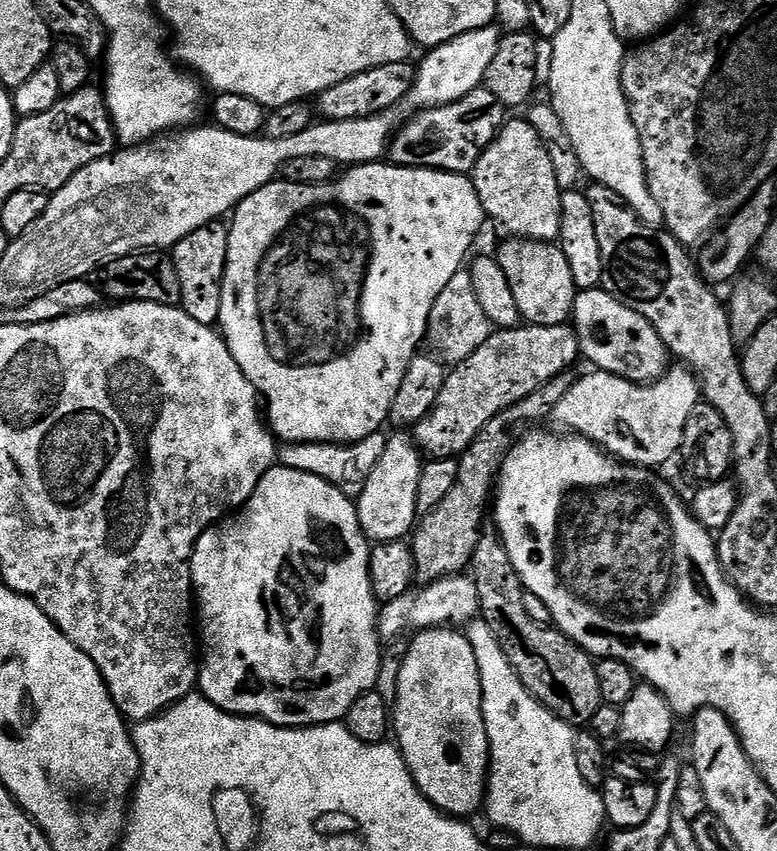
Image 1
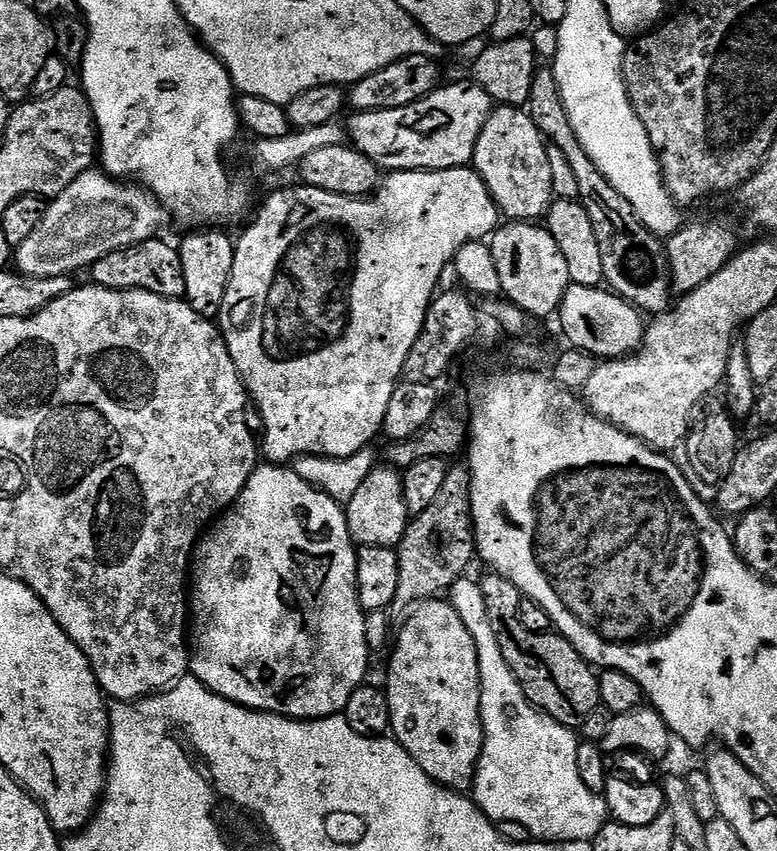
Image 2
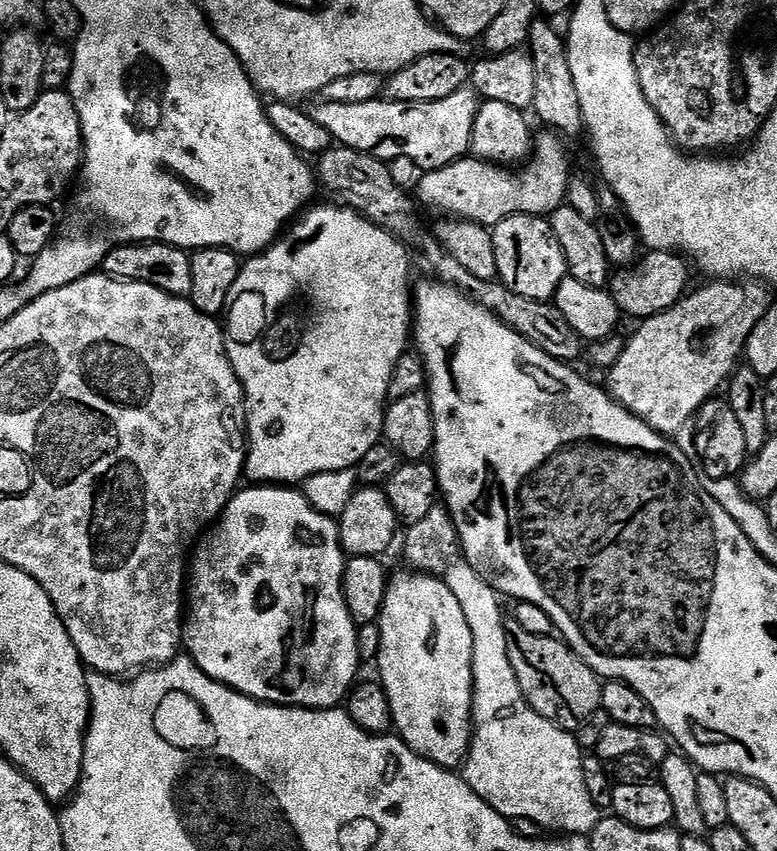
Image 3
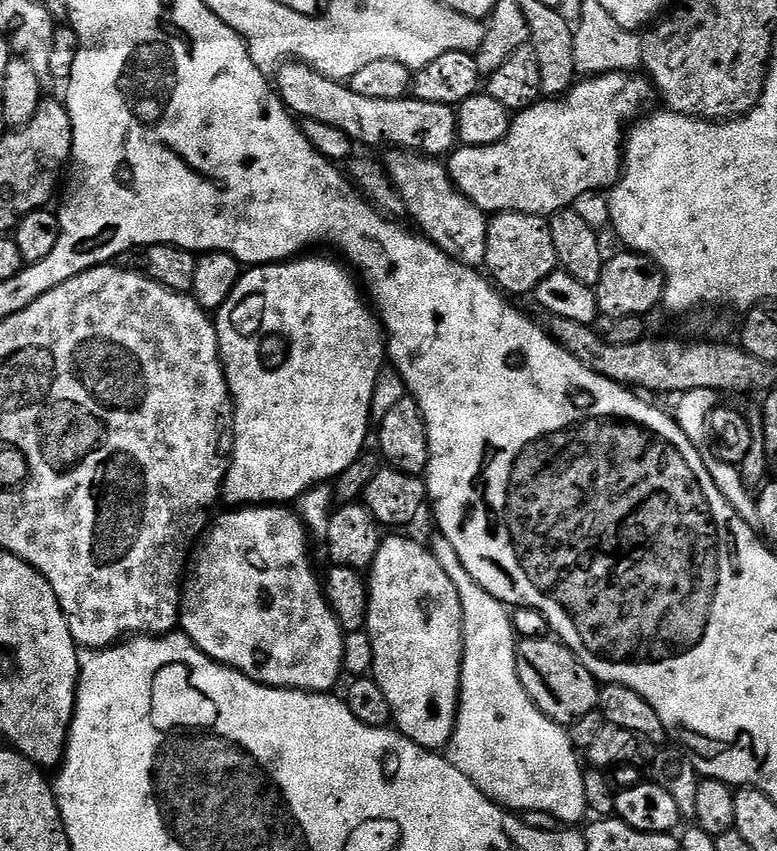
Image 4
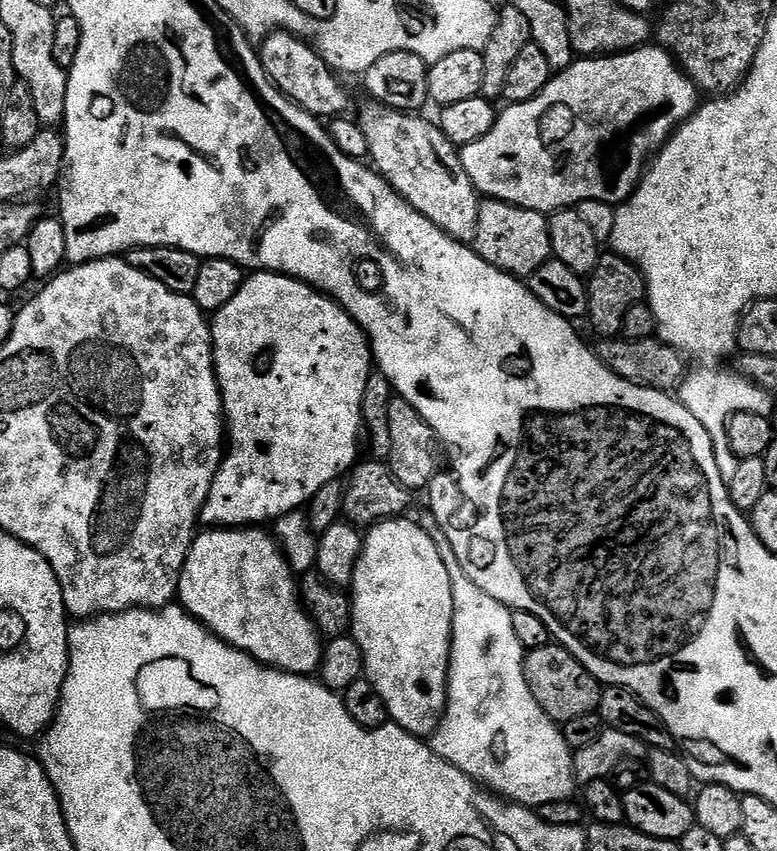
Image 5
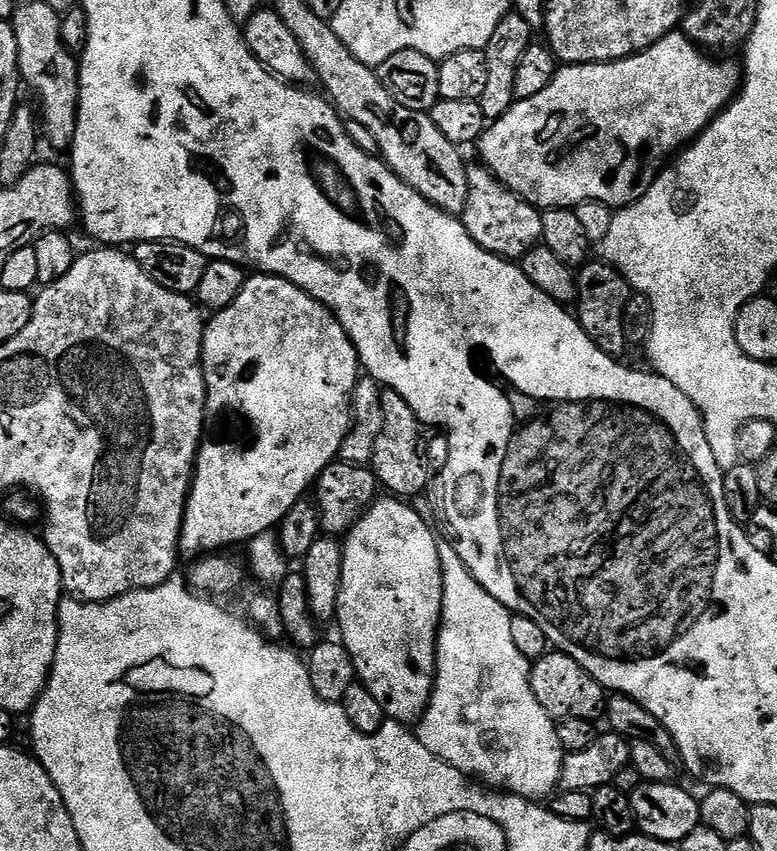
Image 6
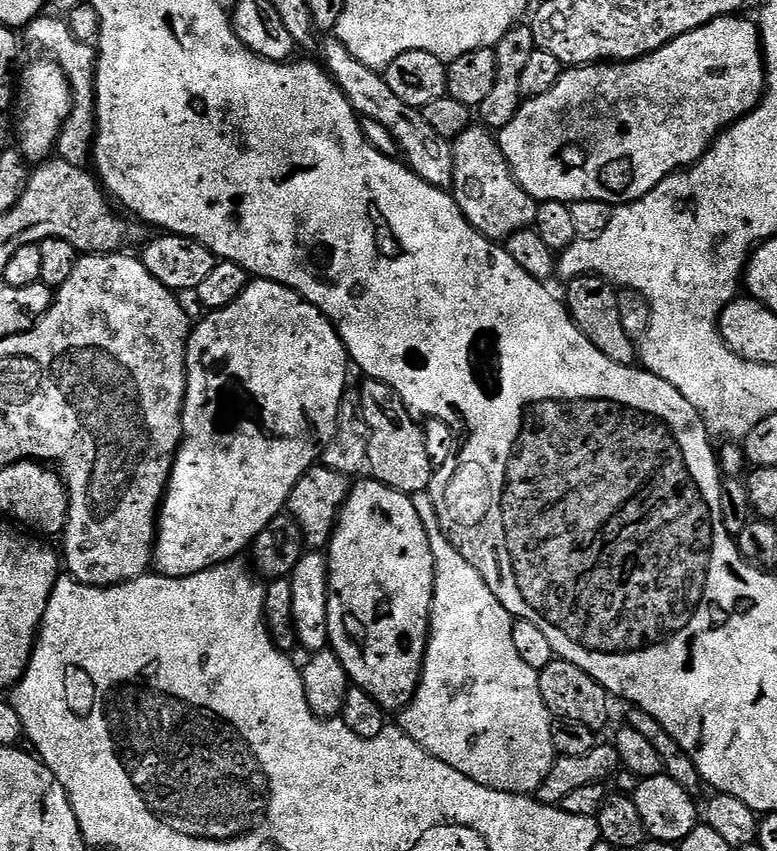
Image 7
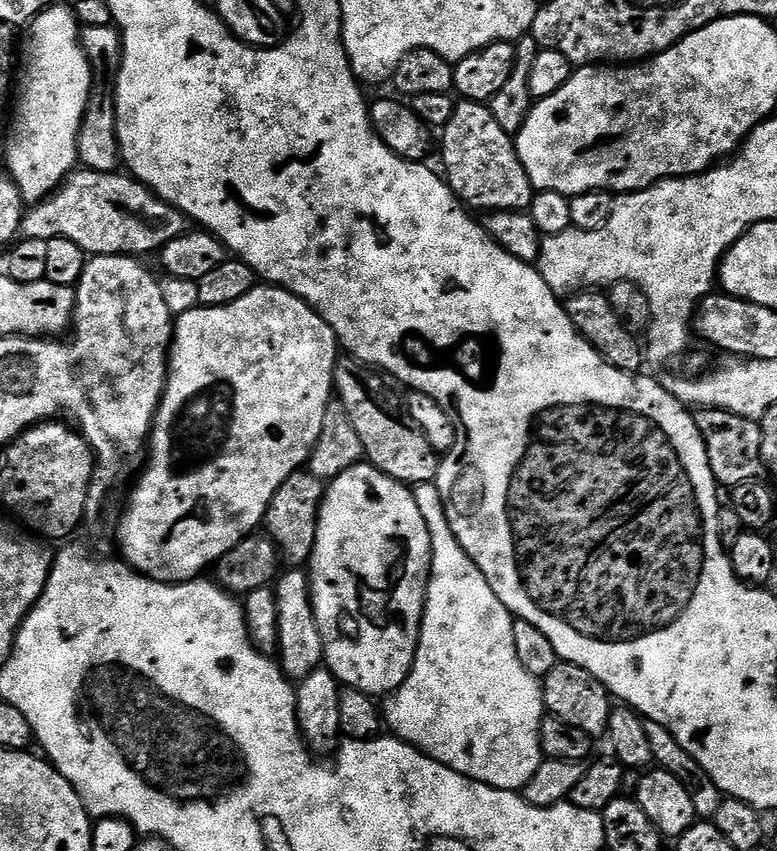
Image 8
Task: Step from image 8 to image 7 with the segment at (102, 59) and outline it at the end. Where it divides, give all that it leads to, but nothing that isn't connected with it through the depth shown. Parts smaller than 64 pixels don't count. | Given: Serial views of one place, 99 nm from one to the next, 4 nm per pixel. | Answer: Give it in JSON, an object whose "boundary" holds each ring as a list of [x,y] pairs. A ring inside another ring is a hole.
{"boundary":[[[41,14],[27,25],[26,33],[40,48],[45,48],[47,55],[55,60],[68,78],[72,88],[72,109],[56,139],[54,149],[59,159],[70,162],[70,166],[85,167],[94,152],[96,138],[96,69],[98,67],[98,52],[85,40],[78,39],[68,29],[67,23],[59,15]]]}

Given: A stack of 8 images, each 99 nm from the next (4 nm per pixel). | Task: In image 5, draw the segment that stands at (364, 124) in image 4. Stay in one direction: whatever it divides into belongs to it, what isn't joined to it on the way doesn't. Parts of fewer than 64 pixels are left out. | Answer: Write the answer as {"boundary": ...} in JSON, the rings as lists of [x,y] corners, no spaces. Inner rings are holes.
{"boundary":[[[272,32],[258,44],[260,67],[268,75],[272,85],[287,100],[293,100],[299,108],[317,118],[340,118],[348,108],[348,92],[339,84],[337,73],[316,53],[306,40],[289,32]]]}

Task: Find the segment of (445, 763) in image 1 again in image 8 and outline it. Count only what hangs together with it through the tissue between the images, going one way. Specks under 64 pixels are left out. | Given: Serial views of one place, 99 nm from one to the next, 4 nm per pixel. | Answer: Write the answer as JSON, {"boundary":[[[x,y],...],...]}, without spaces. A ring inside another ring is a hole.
{"boundary":[[[361,462],[350,466],[338,478],[334,478],[327,485],[324,502],[320,507],[318,518],[318,534],[314,542],[312,559],[306,565],[308,579],[312,582],[312,605],[314,616],[318,622],[318,630],[322,634],[324,643],[324,664],[328,671],[336,675],[344,688],[362,690],[373,698],[387,698],[396,692],[406,682],[410,670],[414,666],[414,658],[420,641],[420,627],[424,621],[424,603],[428,600],[428,578],[432,575],[432,543],[430,530],[426,526],[426,518],[422,518],[422,510],[418,510],[418,502],[414,502],[412,488],[407,484],[400,484],[394,478],[382,474],[374,465]]]}

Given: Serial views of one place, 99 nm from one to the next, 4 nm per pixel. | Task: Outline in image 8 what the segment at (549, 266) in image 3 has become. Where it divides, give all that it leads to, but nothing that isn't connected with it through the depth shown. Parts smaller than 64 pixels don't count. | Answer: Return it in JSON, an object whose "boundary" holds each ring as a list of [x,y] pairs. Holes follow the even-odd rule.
{"boundary":[[[460,100],[453,107],[450,122],[443,128],[442,136],[443,175],[453,194],[469,209],[488,208],[484,210],[494,213],[523,212],[530,207],[534,189],[516,153],[515,139],[498,126],[488,104]]]}

